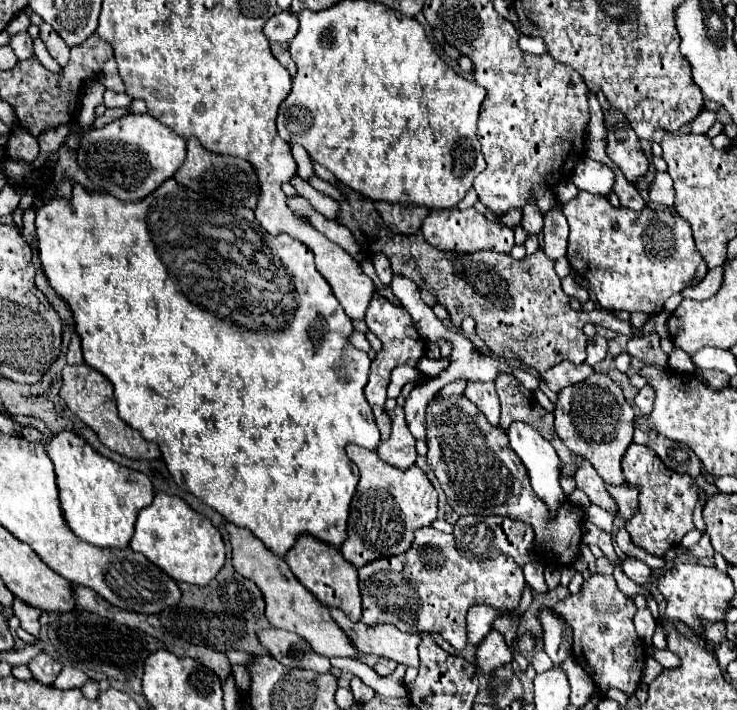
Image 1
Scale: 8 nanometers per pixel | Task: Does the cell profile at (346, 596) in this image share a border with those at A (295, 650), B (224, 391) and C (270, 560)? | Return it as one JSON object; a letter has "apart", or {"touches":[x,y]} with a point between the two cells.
{"A":"apart","B":{"touches":[313,536]},"C":{"touches":[303,584]}}

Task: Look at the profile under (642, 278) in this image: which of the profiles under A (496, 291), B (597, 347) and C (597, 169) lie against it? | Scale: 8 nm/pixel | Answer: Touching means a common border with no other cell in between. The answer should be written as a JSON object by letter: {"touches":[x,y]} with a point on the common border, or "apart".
{"A":{"touches":[605,309]},"B":"apart","C":{"touches":[592,193]}}

